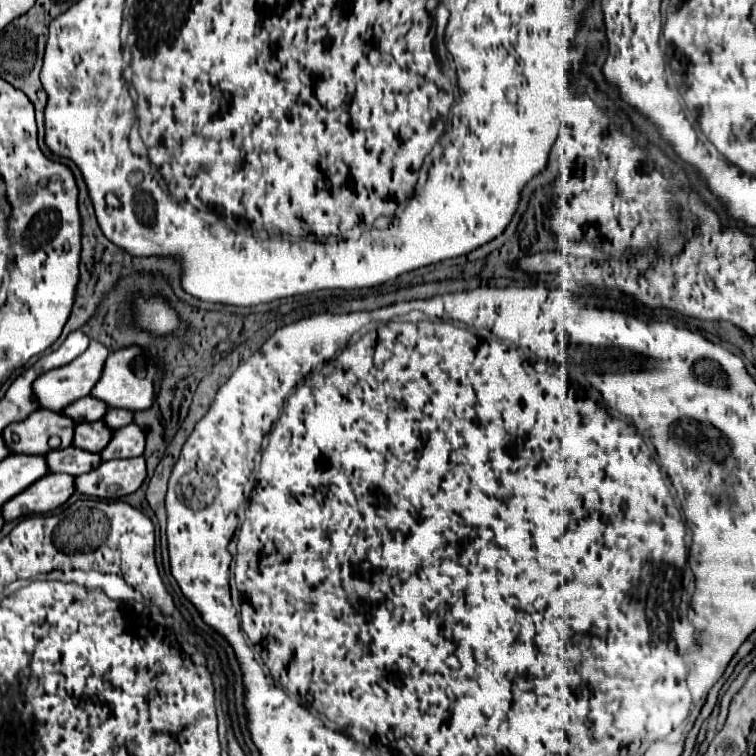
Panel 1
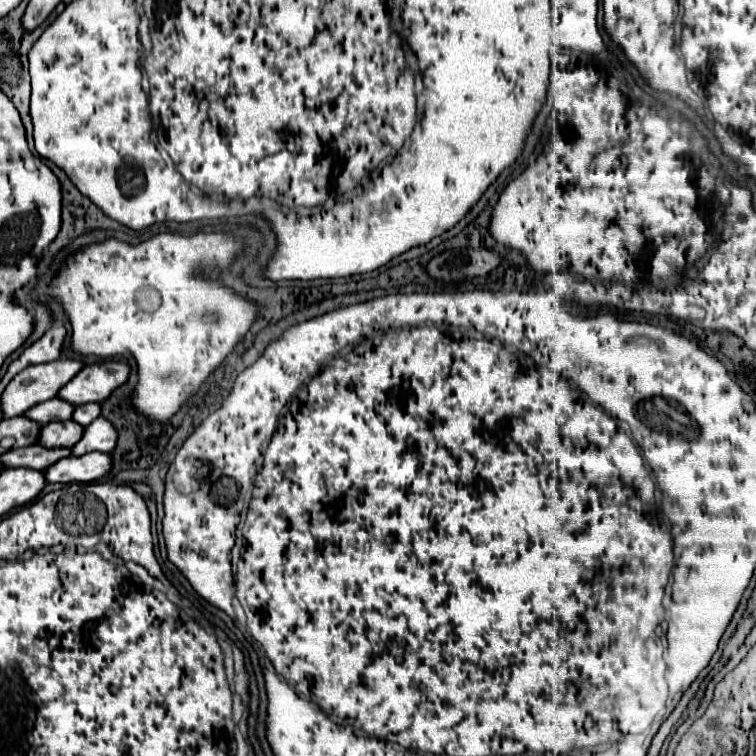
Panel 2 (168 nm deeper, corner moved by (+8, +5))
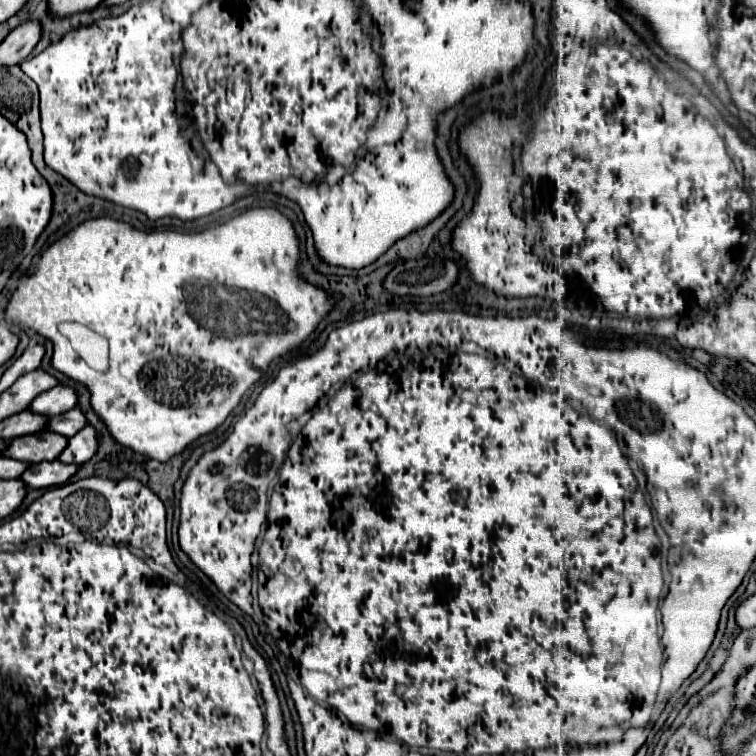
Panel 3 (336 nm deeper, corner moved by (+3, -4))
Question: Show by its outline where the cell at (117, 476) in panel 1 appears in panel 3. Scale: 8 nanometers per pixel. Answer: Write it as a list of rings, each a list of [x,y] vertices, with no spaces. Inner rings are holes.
[[[50,461],[50,463],[40,463],[40,465],[30,465],[20,477],[30,489],[50,489],[50,487],[60,487],[66,485],[76,473],[80,465],[66,465],[62,461]]]

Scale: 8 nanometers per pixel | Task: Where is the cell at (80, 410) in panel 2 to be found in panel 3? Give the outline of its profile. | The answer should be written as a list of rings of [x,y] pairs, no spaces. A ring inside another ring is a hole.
[[[70,409],[68,413],[50,417],[48,421],[48,431],[56,431],[64,437],[72,437],[74,433],[78,433],[80,429],[84,429],[88,425],[84,413],[80,409]]]

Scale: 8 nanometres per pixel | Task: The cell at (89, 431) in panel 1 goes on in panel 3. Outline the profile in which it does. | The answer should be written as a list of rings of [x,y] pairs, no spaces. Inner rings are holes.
[[[40,431],[12,439],[12,445],[8,445],[8,453],[4,453],[4,457],[20,459],[32,465],[42,461],[56,461],[60,453],[66,449],[66,445],[68,439],[64,435],[52,431]]]

